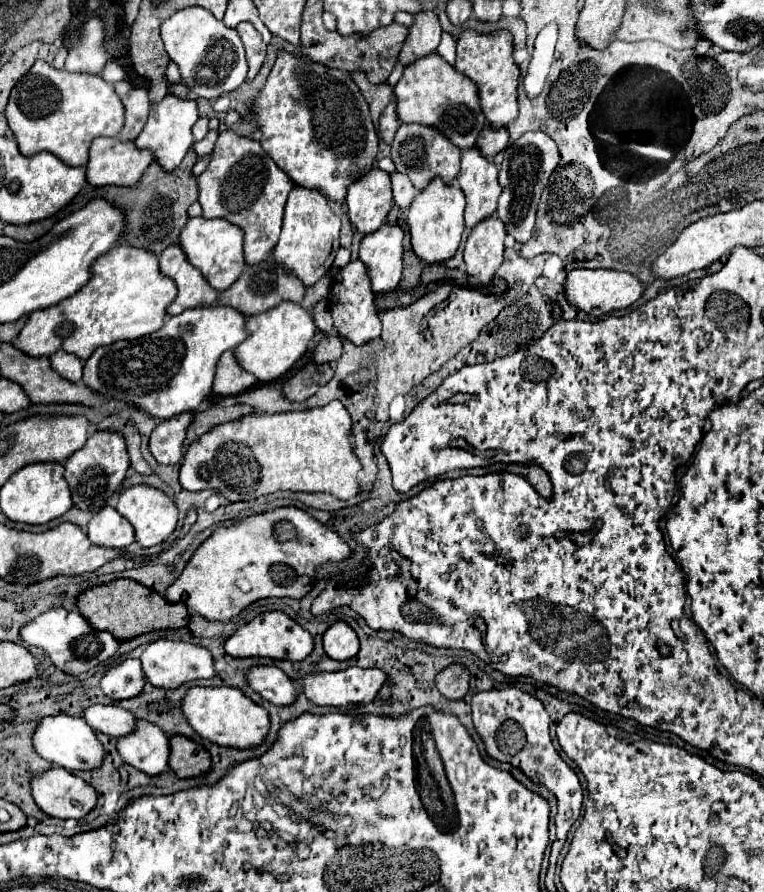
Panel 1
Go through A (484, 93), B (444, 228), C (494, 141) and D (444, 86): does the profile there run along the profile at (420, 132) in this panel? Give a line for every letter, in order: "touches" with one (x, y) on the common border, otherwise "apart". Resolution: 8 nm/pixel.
A: apart
B: touches (441, 180)
C: apart
D: touches (435, 130)

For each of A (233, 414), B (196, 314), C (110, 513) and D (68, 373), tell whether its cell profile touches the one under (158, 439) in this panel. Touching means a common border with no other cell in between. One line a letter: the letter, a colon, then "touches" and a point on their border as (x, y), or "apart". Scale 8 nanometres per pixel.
A: touches (186, 431)
B: touches (175, 415)
C: apart
D: apart

